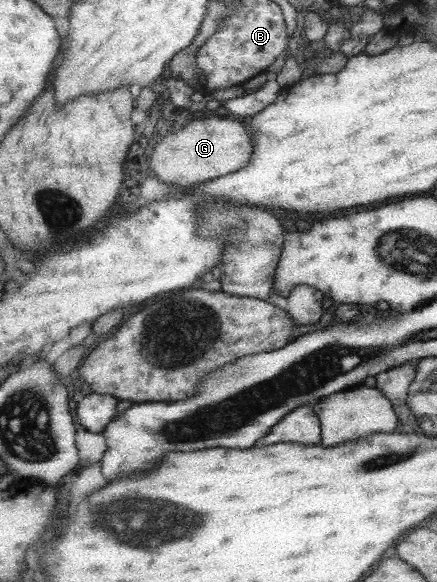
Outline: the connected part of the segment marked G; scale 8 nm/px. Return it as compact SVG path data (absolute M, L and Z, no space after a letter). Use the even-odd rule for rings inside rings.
M198 116L160 140L151 154L152 170L168 183L186 187L200 185L248 167L255 150L252 137L247 121L233 116L207 119Z

